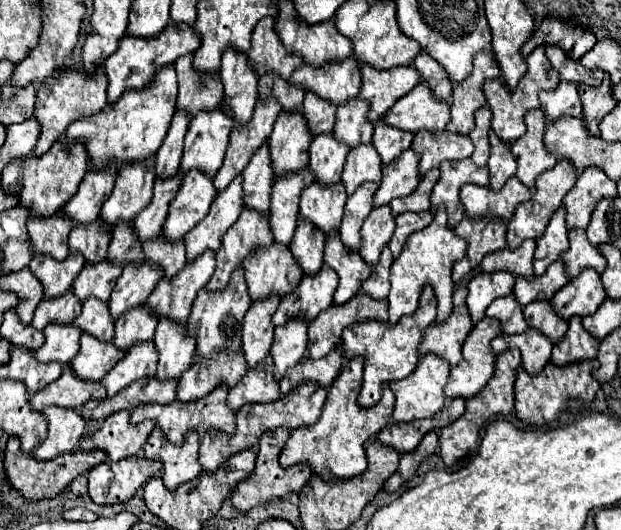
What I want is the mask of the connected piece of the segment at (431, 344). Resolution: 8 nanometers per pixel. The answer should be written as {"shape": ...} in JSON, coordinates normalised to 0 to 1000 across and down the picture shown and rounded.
{"shape":[[[736,540],[729,551],[729,589],[717,608],[697,608],[681,634],[681,645],[675,653],[675,668],[700,664],[713,672],[726,691],[736,691],[742,683],[742,653],[755,626],[762,623],[762,604],[749,574],[752,543]]]}

